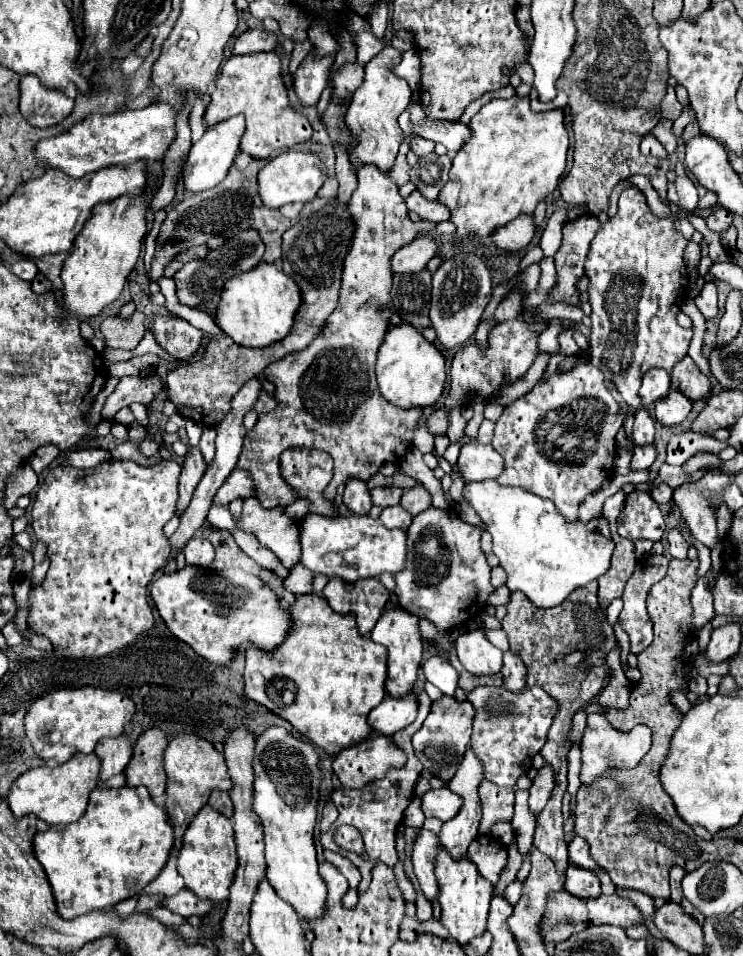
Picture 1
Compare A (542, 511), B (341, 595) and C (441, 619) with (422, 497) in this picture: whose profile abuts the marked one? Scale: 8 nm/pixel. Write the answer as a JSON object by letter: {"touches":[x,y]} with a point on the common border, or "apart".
{"A":"apart","B":"apart","C":{"touches":[422,511]}}

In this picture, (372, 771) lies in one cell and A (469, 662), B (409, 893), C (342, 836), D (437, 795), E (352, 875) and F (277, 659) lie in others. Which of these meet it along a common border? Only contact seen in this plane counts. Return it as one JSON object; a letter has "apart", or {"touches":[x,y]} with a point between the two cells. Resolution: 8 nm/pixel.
{"A":"apart","B":"apart","C":"apart","D":"apart","E":"apart","F":{"touches":[351,745]}}

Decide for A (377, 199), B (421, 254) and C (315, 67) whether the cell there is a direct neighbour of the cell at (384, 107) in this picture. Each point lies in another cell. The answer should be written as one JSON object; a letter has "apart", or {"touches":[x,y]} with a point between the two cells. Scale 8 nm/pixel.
{"A":{"touches":[372,164]},"B":"apart","C":"apart"}

